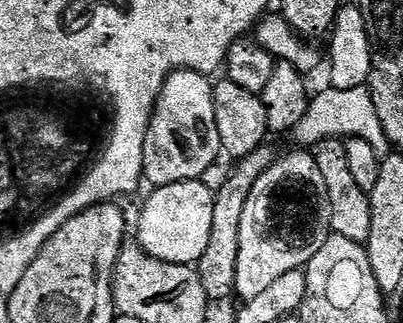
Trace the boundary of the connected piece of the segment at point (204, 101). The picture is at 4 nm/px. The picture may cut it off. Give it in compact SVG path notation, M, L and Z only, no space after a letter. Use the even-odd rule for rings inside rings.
M176 70L173 74L169 74L166 77L166 83L164 88L160 92L160 96L154 102L154 114L150 117L150 127L148 127L146 135L144 136L144 148L143 148L143 164L142 164L142 176L151 187L157 188L160 186L167 186L168 184L176 184L177 182L187 182L193 178L201 179L202 173L213 164L217 158L220 158L220 151L222 145L220 144L220 132L216 132L214 127L214 86L211 79L204 74L197 74L194 70Z

